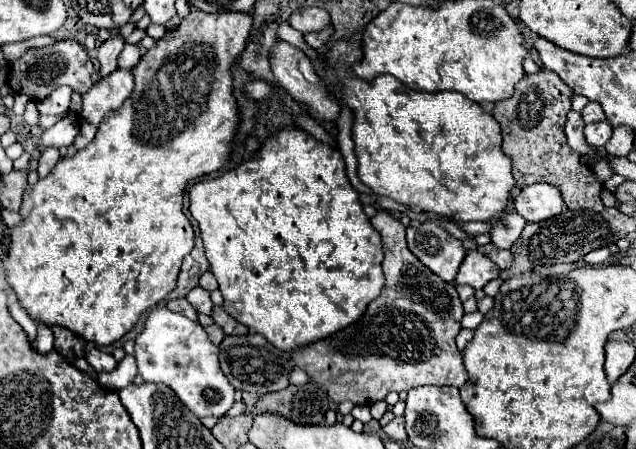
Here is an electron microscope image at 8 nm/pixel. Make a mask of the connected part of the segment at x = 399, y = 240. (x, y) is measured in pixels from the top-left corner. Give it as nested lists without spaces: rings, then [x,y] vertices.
[[[378,210],[372,218],[372,226],[382,238],[382,250],[384,250],[384,288],[376,300],[372,300],[366,308],[366,312],[350,326],[338,330],[336,334],[316,340],[312,344],[300,346],[290,352],[292,362],[306,370],[308,376],[318,382],[328,396],[340,404],[344,400],[350,400],[354,404],[370,404],[384,400],[388,392],[408,392],[416,386],[454,386],[460,388],[466,380],[466,368],[462,364],[462,354],[456,348],[456,334],[460,332],[460,320],[464,316],[462,302],[458,298],[458,292],[454,284],[440,282],[436,274],[432,274],[406,246],[406,228],[402,222],[398,222],[394,216],[390,216],[384,210]]]

